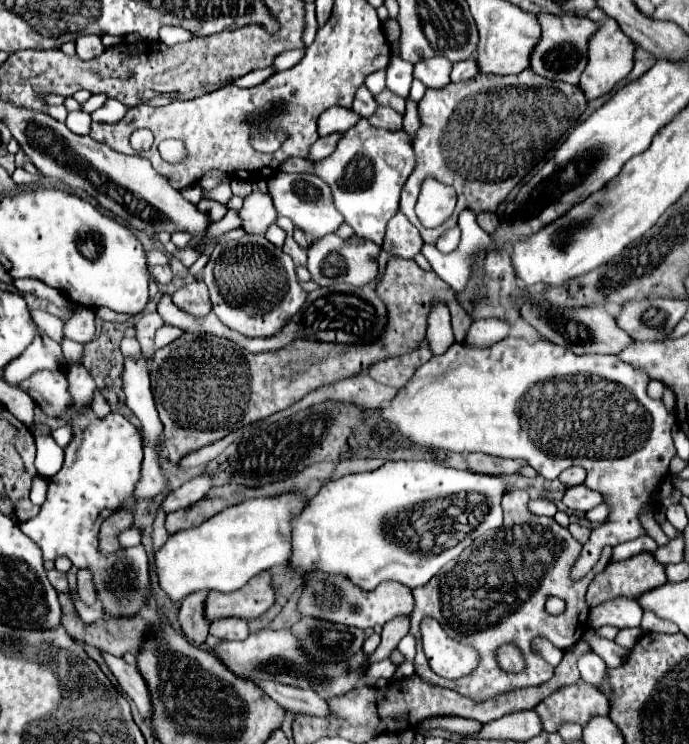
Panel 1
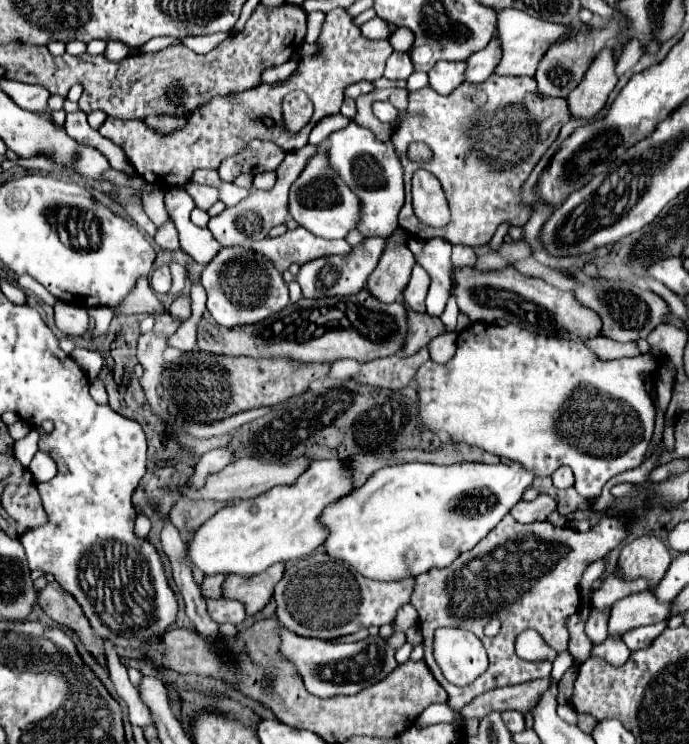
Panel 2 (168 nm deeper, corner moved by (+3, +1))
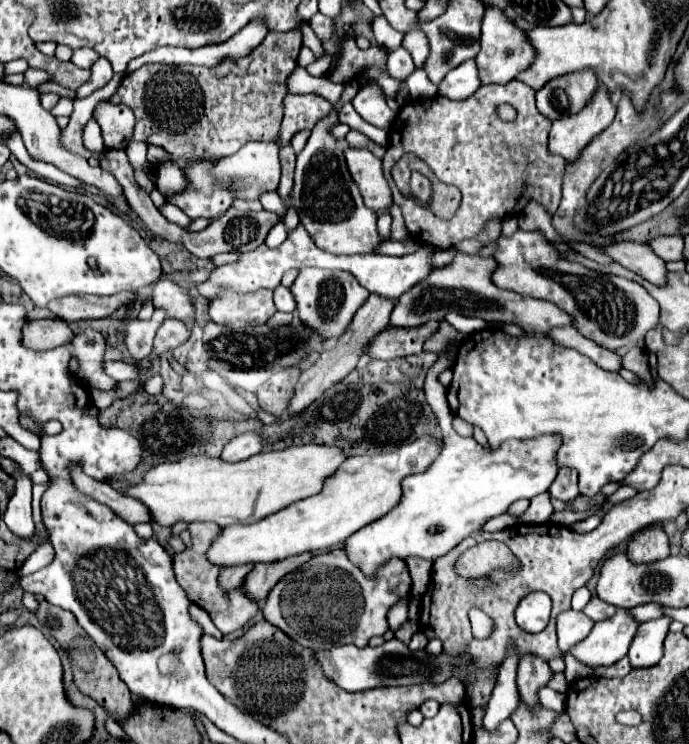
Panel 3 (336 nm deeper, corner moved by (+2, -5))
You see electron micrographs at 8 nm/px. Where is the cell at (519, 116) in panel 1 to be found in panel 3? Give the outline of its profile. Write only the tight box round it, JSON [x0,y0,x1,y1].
[382,80,566,248]

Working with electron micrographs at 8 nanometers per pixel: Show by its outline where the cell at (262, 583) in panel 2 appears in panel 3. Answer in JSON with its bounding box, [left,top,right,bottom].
[242,554,312,602]

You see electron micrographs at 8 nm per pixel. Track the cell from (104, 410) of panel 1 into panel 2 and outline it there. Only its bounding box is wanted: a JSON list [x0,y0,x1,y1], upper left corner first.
[91,378,107,404]

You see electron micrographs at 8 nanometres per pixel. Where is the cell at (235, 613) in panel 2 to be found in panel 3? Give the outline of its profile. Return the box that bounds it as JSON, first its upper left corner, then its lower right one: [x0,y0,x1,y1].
[174,522,258,634]

